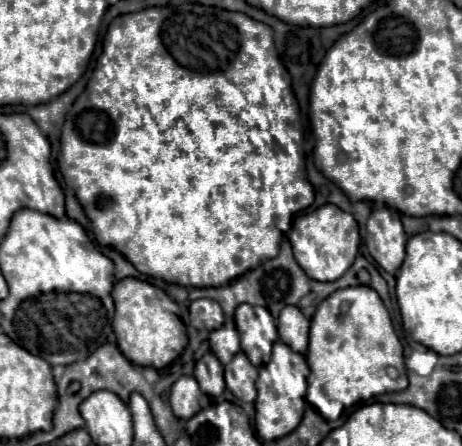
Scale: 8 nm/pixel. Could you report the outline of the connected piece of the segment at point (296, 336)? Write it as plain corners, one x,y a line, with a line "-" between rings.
286,306
278,316
278,336
294,352
300,352
300,354
306,352
308,328
310,328
308,318
296,306

